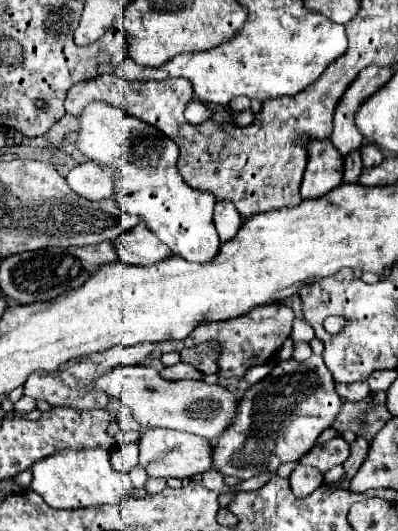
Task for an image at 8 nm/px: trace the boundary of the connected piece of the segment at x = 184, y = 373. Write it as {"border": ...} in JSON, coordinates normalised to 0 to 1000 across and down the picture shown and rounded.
{"border":[[[445,684],[435,691],[415,691],[405,699],[410,714],[430,714],[430,718],[450,718],[450,714],[505,714],[510,702],[500,702],[495,695],[485,695],[475,684]]]}

